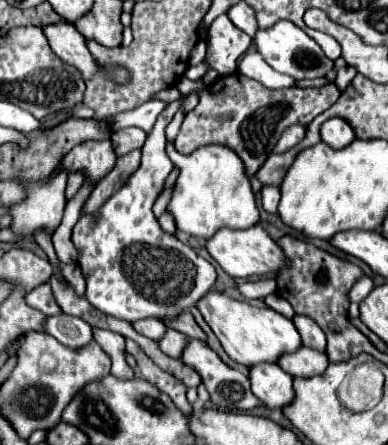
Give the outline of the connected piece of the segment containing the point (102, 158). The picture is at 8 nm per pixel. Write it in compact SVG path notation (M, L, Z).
M108 139L86 141L76 145L70 153L64 155L58 171L68 171L68 173L80 171L92 185L96 185L100 179L104 179L110 173L114 163L116 163L116 155Z

